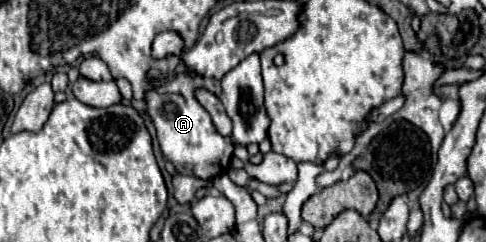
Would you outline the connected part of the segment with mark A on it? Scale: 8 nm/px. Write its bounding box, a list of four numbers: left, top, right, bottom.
[147,72,235,179]

